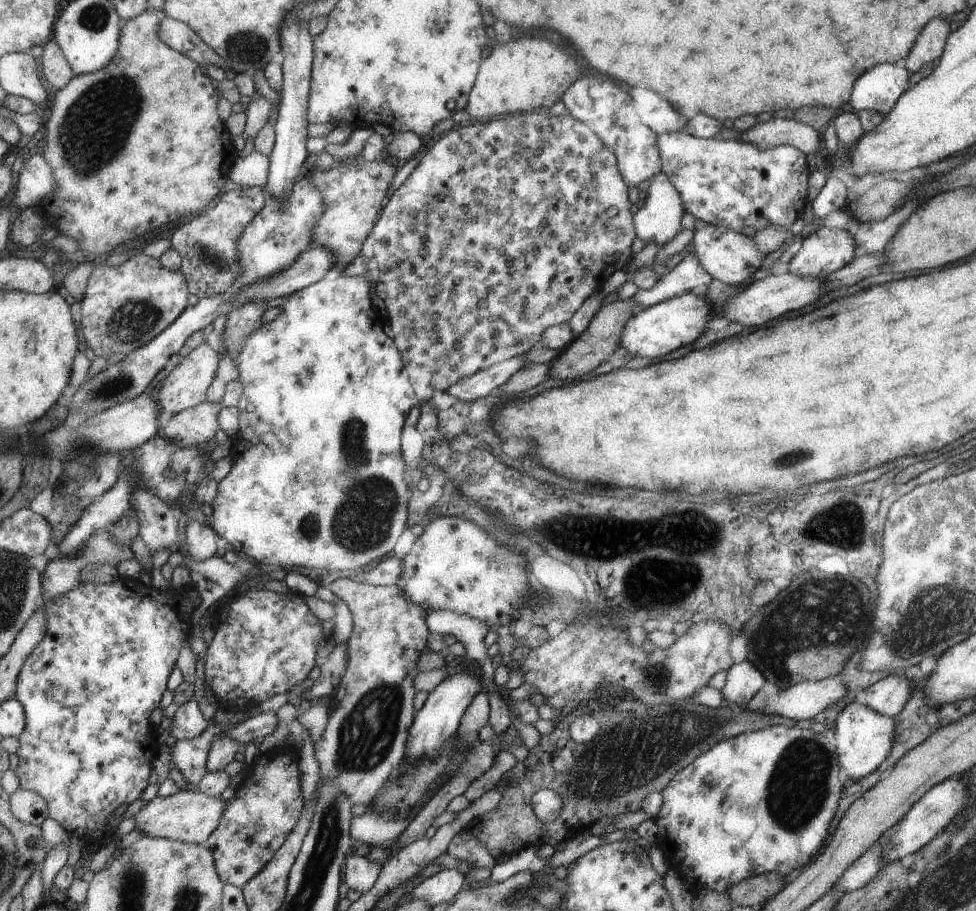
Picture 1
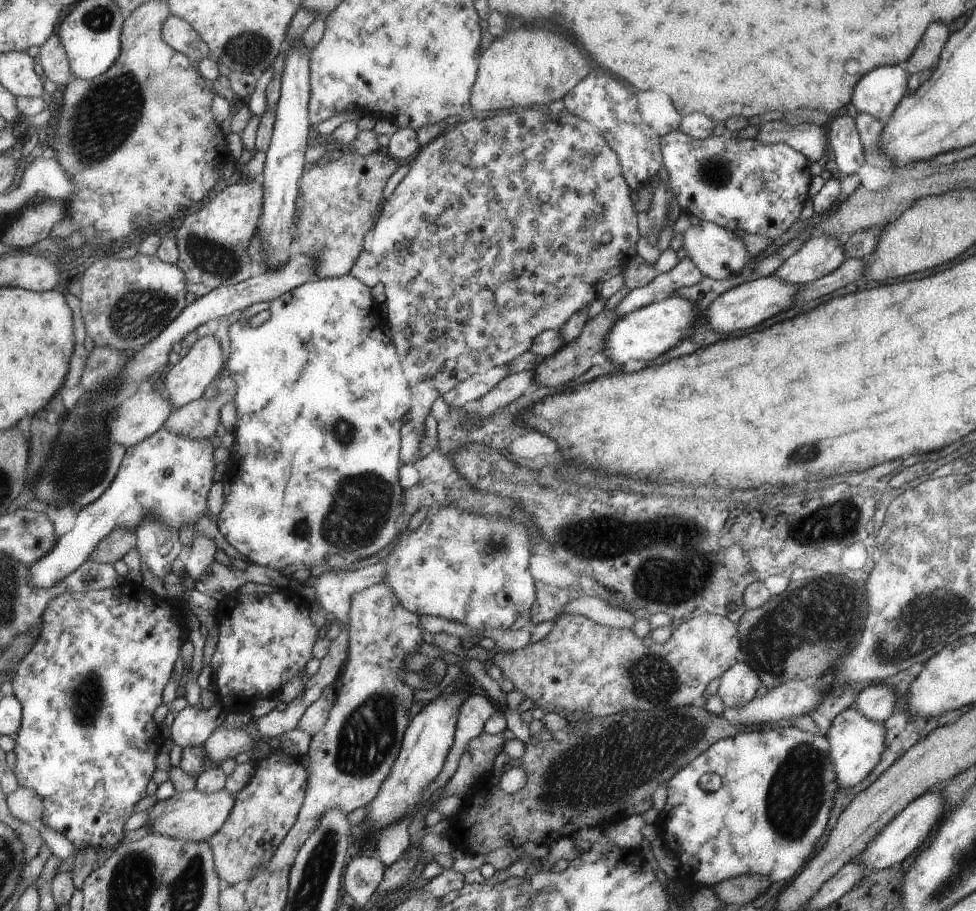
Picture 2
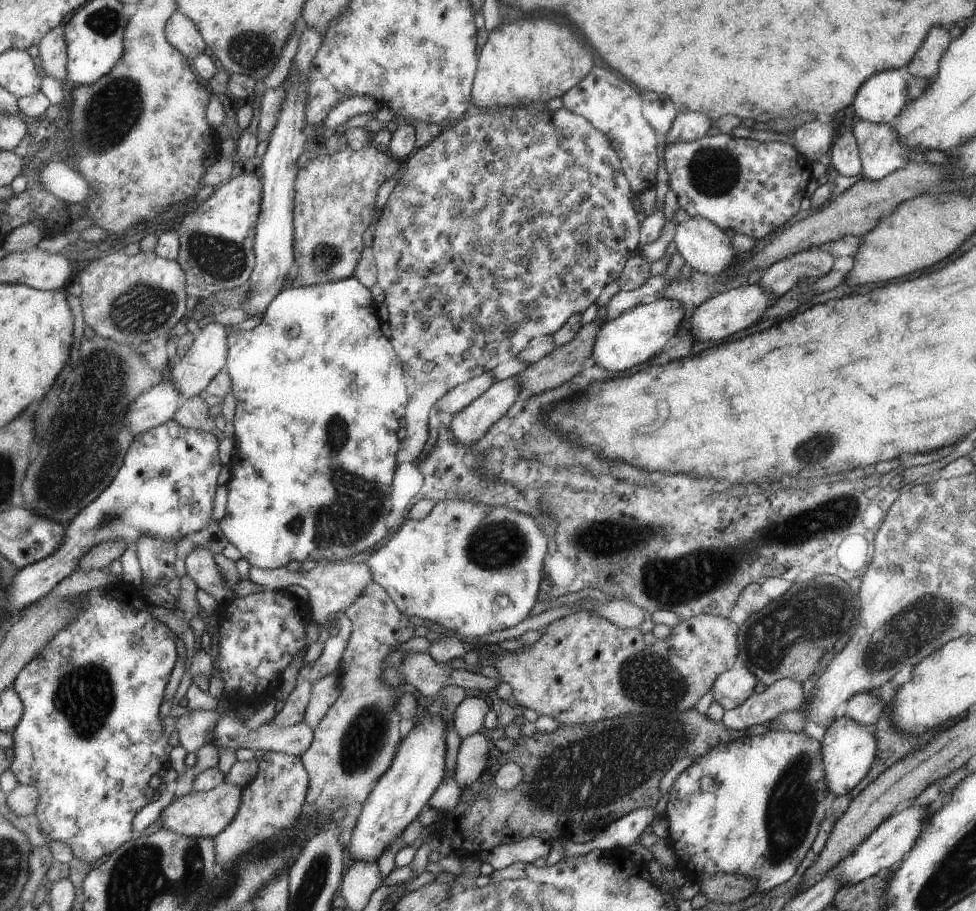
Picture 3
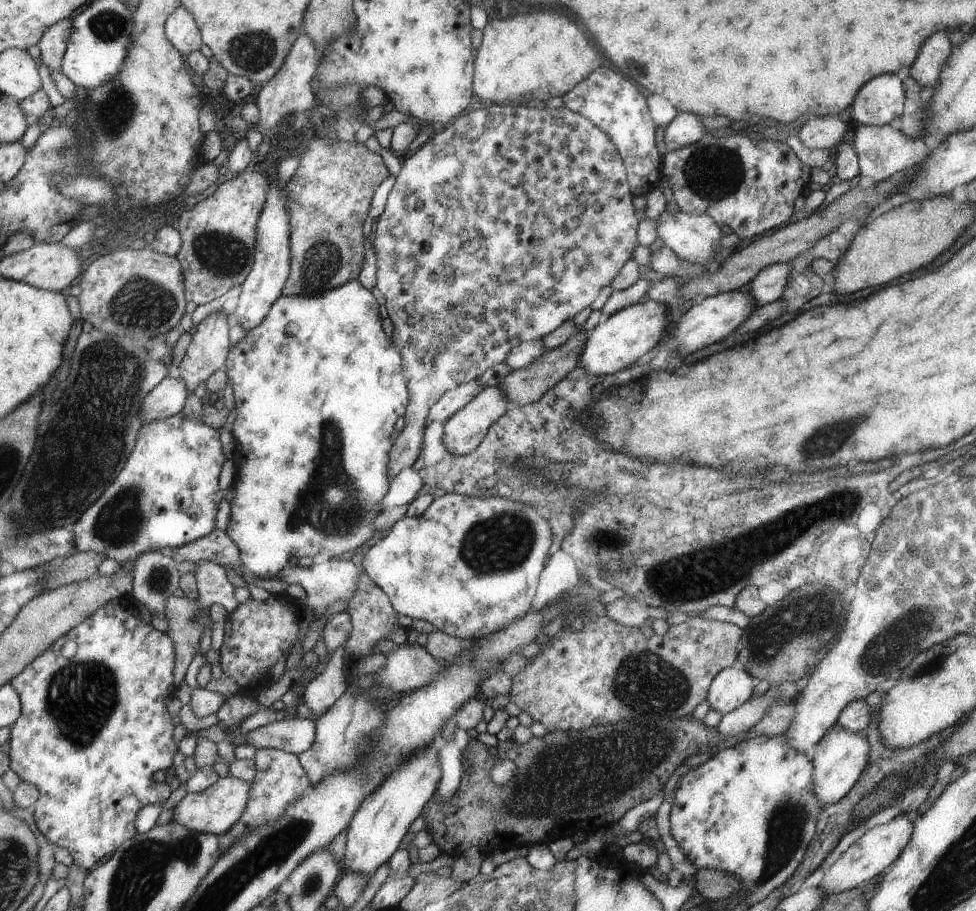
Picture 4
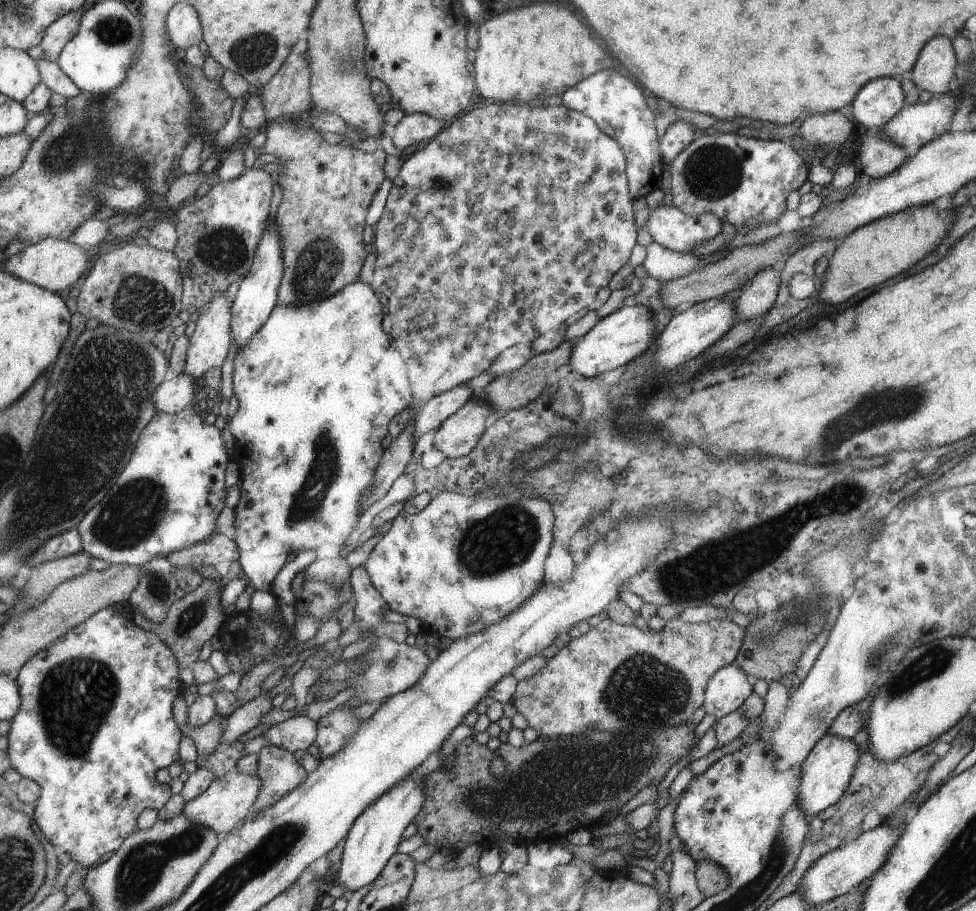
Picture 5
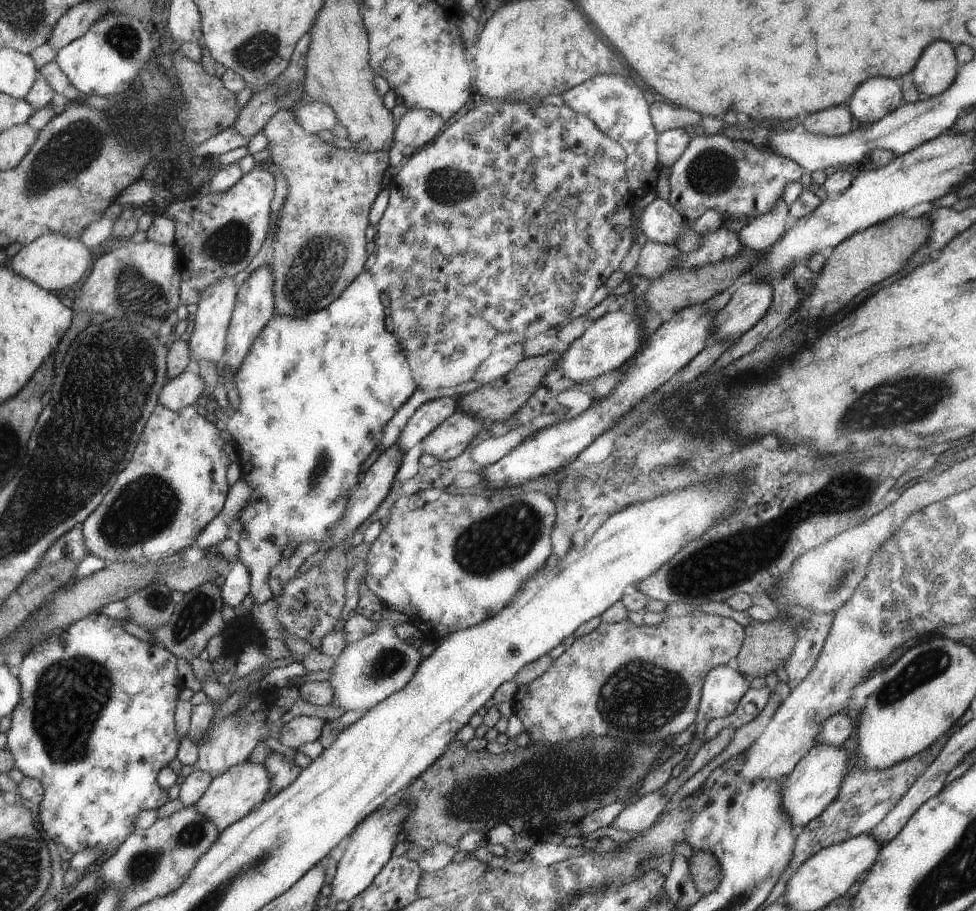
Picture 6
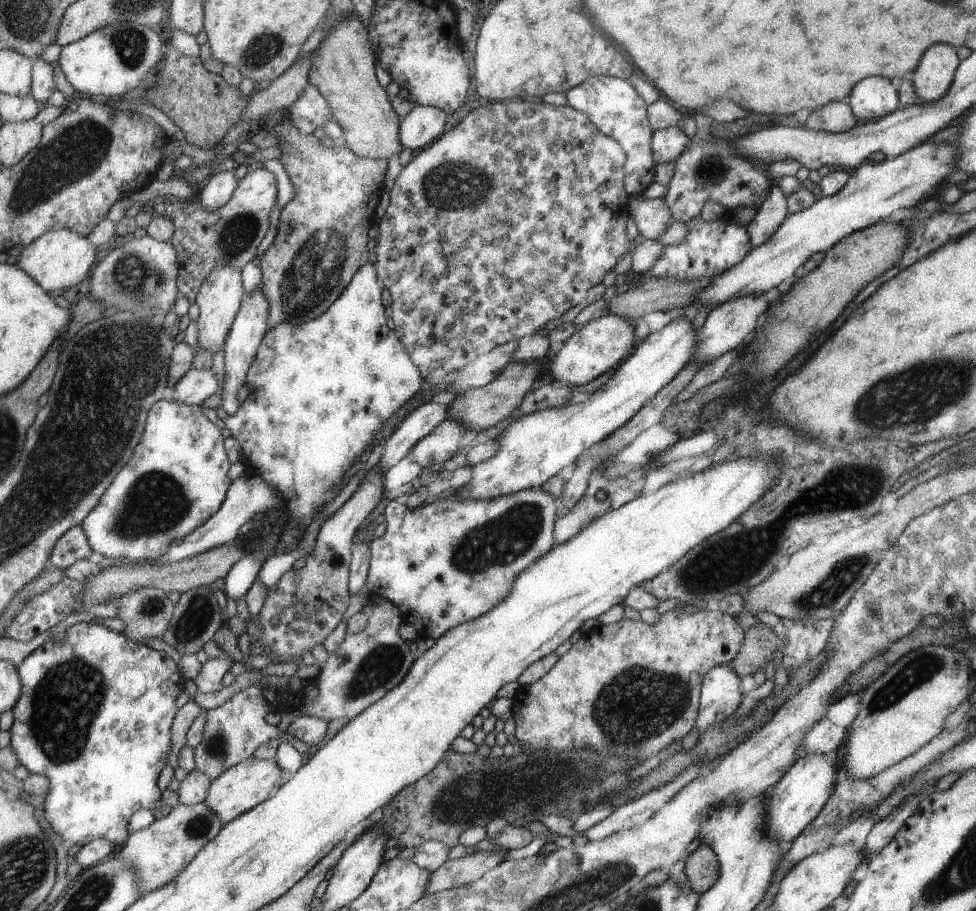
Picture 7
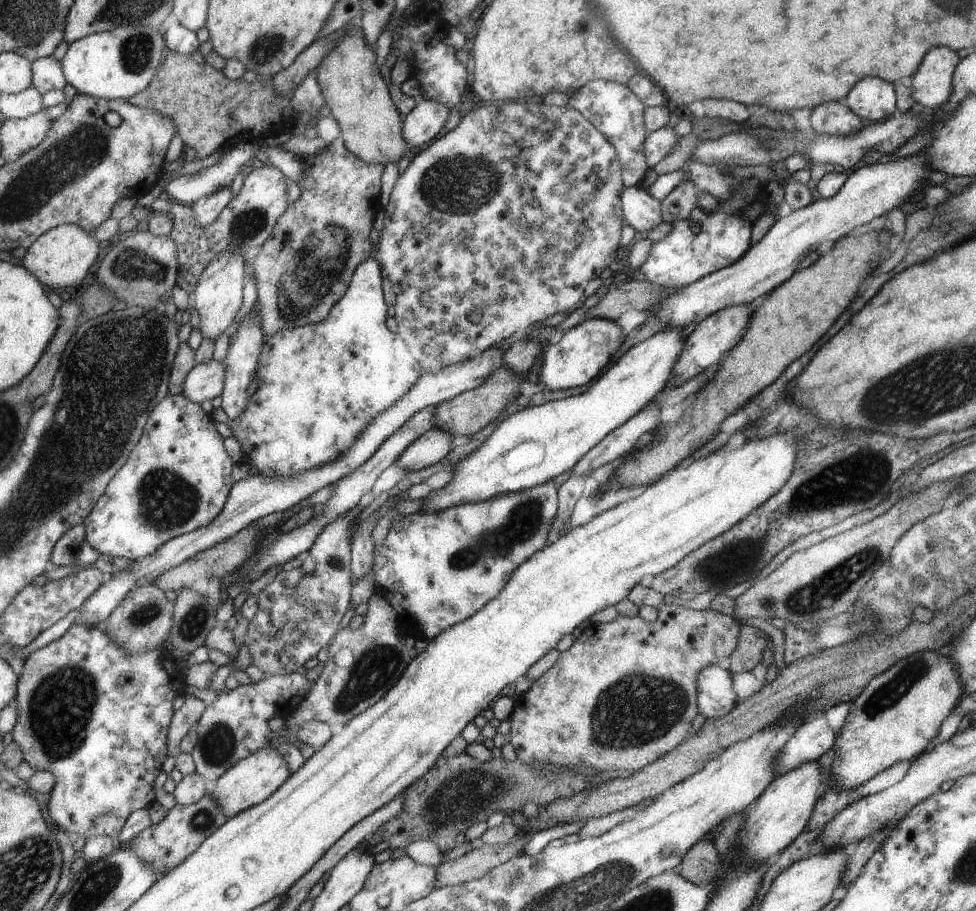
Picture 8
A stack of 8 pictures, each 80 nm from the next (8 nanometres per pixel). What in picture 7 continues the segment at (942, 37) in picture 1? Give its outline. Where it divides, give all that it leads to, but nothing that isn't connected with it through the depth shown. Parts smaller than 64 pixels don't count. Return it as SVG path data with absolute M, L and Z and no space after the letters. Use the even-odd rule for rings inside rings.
M951 45L931 46L931 50L923 54L923 60L910 74L916 97L925 103L941 98L953 84L955 68L958 68L959 64Z

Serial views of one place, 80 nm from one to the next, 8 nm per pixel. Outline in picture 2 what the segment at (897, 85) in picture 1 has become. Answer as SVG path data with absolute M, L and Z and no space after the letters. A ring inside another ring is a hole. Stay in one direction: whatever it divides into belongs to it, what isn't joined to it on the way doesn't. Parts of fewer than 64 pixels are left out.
M899 65L877 66L875 70L871 70L871 74L867 74L867 78L863 78L863 82L855 84L850 103L857 113L870 114L883 124L886 123L890 120L895 108L897 108L898 102L904 97L905 88L908 88L907 73Z

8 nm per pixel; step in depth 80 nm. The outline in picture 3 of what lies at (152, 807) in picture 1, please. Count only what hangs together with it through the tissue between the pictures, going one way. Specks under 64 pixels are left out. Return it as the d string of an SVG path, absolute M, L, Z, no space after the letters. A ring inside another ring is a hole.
M220 784L210 791L195 791L177 797L169 806L166 806L160 818L164 820L164 828L175 831L188 837L216 837L222 830L234 821L239 807L242 805L244 789L229 784Z

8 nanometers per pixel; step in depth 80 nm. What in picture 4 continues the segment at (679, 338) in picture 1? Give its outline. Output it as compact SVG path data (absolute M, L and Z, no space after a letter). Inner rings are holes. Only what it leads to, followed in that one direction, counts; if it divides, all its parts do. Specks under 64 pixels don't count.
M651 300L627 306L609 317L601 318L598 324L587 332L586 344L579 354L578 362L583 372L590 376L613 374L629 366L633 360L651 350L665 330L665 306Z

